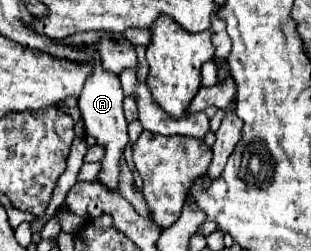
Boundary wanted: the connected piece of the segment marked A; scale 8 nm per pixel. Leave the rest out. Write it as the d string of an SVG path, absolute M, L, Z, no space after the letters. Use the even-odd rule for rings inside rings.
M95 63L93 73L89 75L81 97L79 97L79 109L81 109L81 117L85 121L85 131L87 135L91 135L97 145L101 145L105 149L105 159L101 159L99 163L99 183L103 183L109 191L119 191L119 171L121 171L121 157L123 157L123 147L129 143L127 137L127 121L123 115L123 89L121 89L121 81L115 73L105 71L99 63Z

